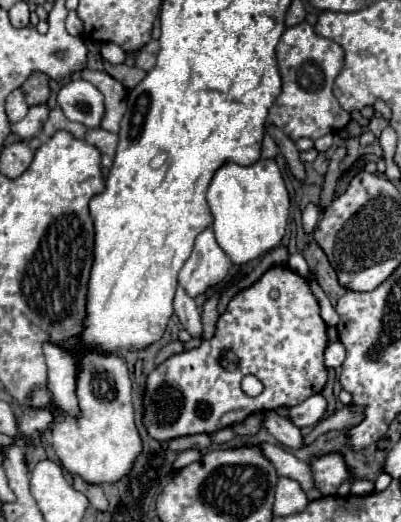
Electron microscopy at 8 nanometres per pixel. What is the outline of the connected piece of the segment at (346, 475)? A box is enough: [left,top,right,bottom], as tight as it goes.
[309,452,355,496]

